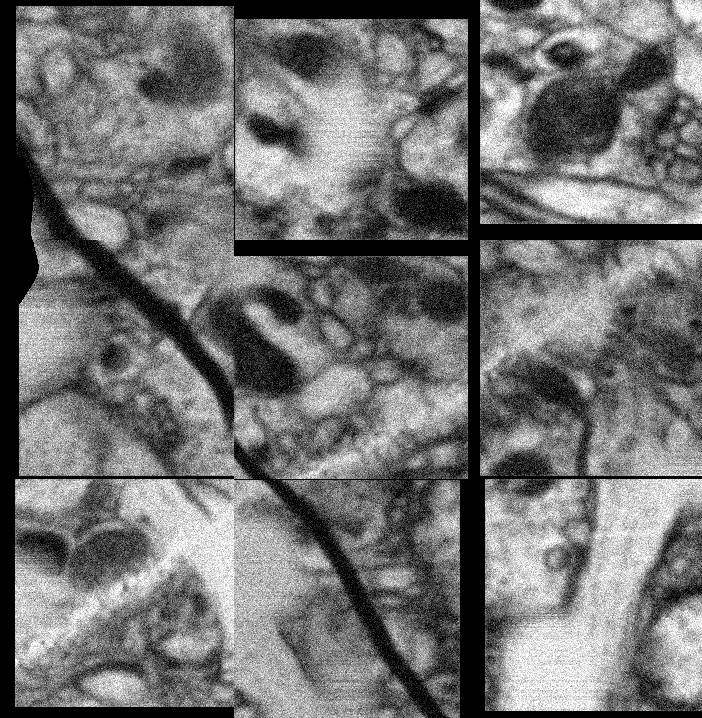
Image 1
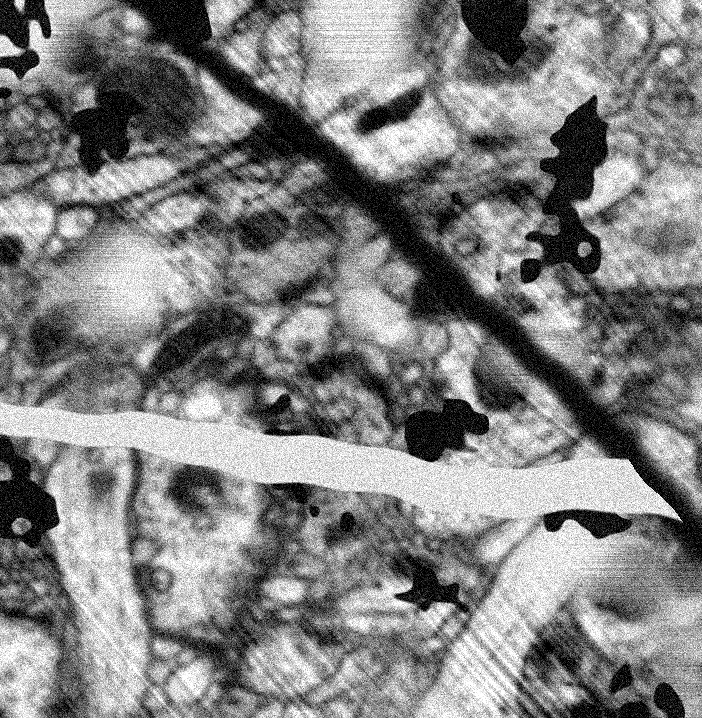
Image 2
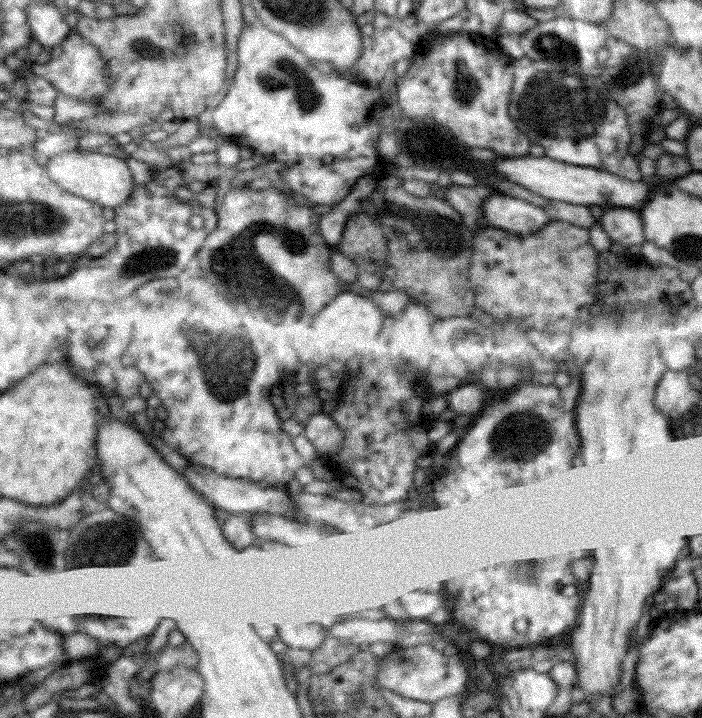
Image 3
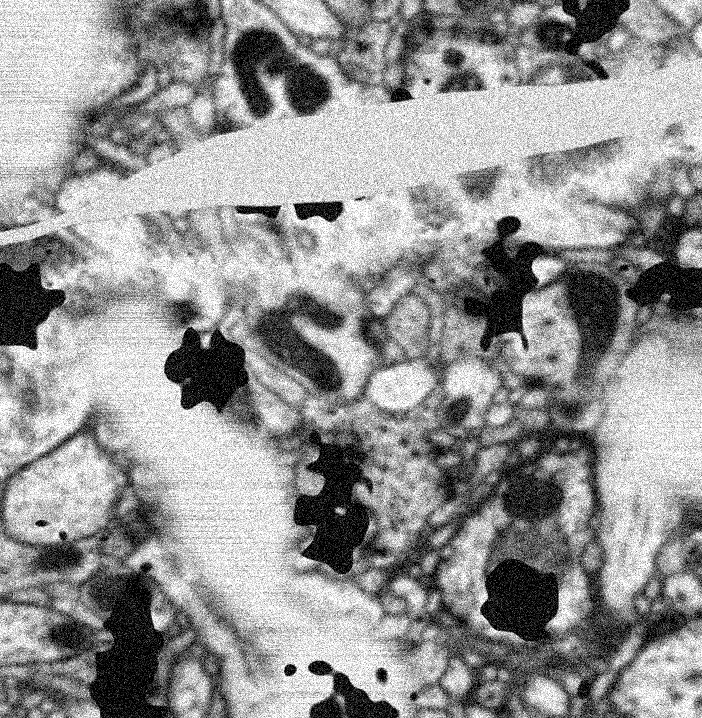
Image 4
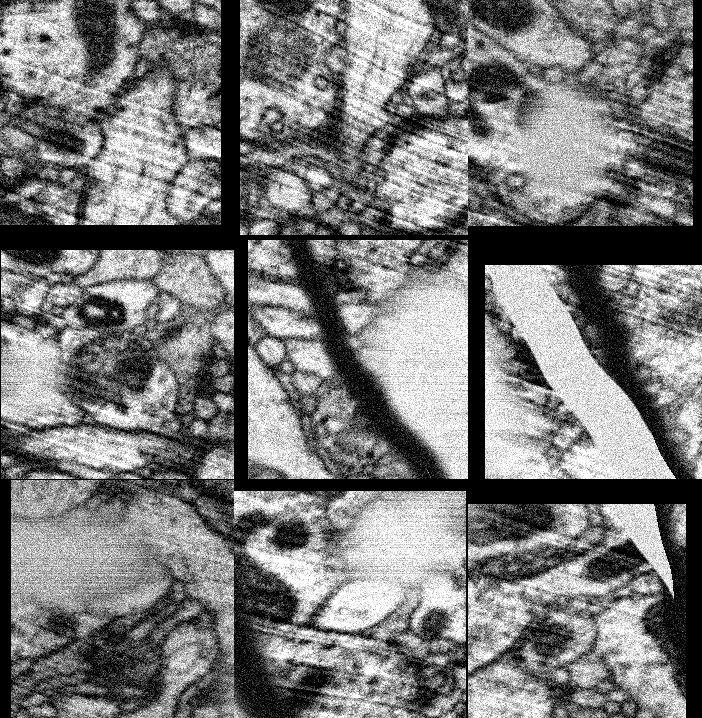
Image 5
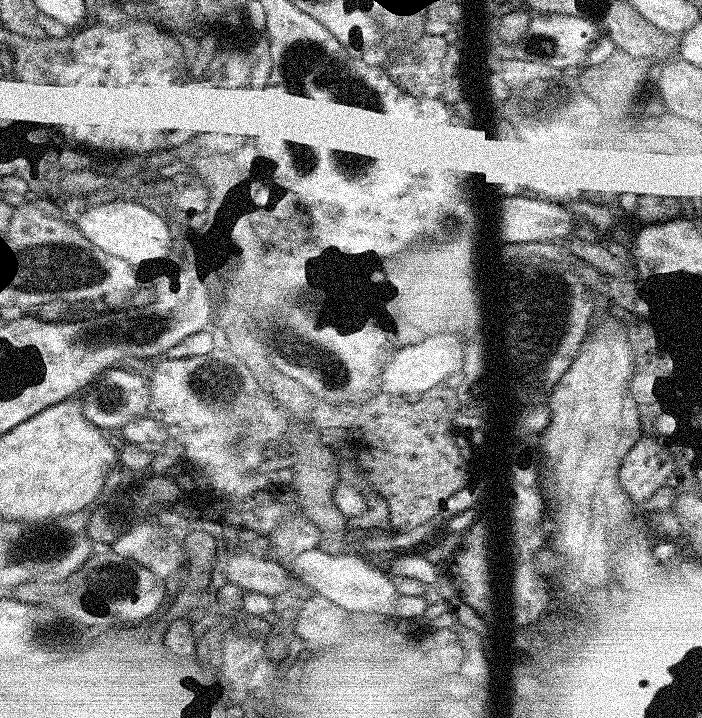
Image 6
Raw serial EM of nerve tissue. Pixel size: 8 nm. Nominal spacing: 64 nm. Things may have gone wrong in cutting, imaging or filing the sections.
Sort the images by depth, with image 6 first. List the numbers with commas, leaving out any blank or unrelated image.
6, 4, 5, 3, 1, 2

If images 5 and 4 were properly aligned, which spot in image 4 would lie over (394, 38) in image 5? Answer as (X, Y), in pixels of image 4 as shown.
(649, 528)

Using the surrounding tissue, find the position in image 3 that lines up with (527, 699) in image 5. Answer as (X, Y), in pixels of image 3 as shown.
(82, 406)

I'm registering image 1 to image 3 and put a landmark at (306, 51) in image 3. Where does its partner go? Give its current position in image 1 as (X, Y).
(306, 98)

